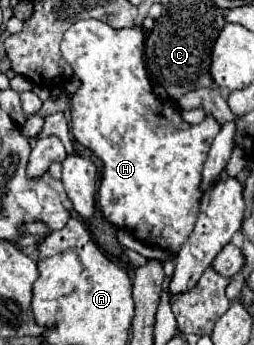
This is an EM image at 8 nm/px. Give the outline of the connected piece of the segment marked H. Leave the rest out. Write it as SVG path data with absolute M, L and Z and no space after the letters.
M77 20L65 32L61 54L81 80L81 88L71 104L71 134L103 162L97 198L103 216L147 246L177 252L193 232L201 202L201 168L207 158L207 148L221 126L213 118L205 118L199 126L191 126L181 120L171 100L161 100L153 94L143 62L143 40L141 28L115 30L99 20Z

